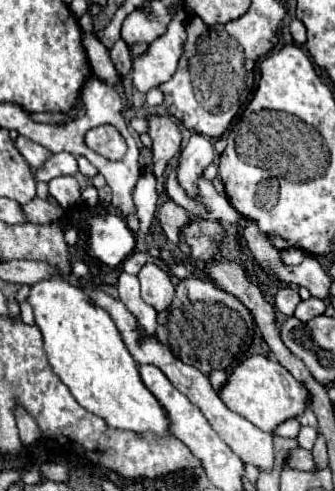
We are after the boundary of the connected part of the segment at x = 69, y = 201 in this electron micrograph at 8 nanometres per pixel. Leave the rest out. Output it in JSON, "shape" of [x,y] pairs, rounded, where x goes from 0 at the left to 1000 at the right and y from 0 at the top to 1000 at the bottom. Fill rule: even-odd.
{"shape":[[[164,360],[158,369],[146,369],[146,393],[152,401],[164,401],[164,409],[200,426],[212,418],[230,418],[242,409],[242,389],[236,377],[224,369],[224,360]]]}

